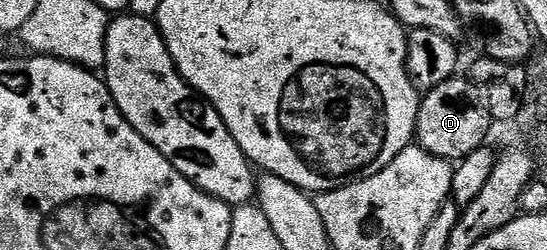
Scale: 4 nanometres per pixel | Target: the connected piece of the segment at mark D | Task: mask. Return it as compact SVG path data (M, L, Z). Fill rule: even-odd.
M454 75L451 80L439 83L439 87L428 90L422 96L415 141L431 155L457 163L486 144L485 136L494 125L493 110L481 86L464 76Z

